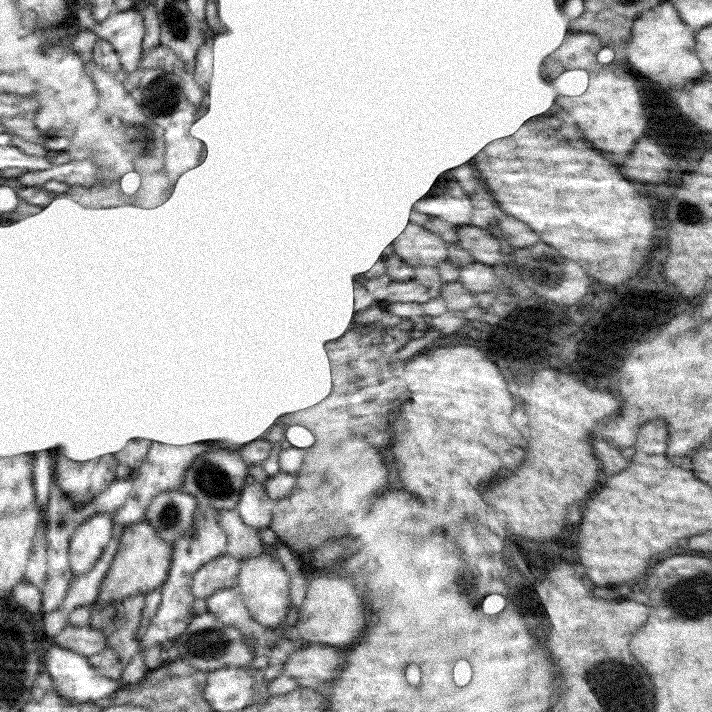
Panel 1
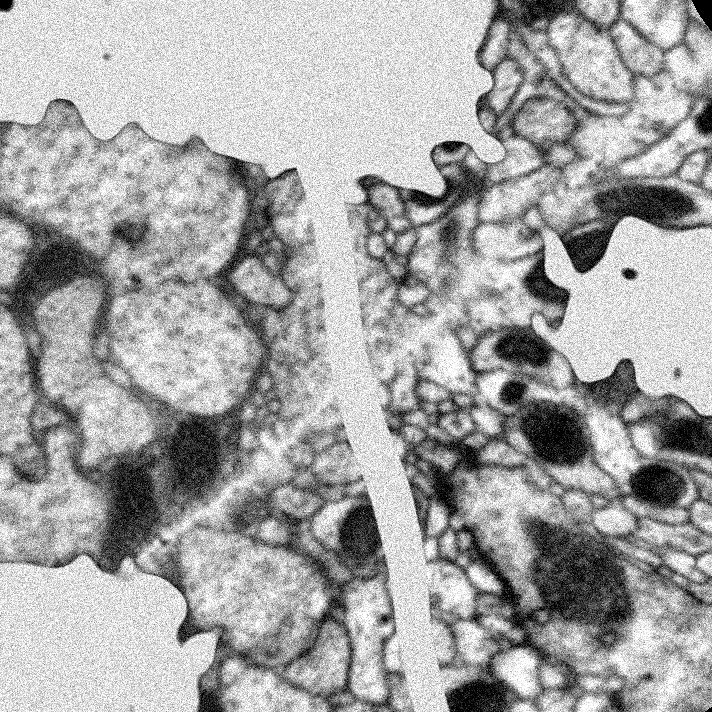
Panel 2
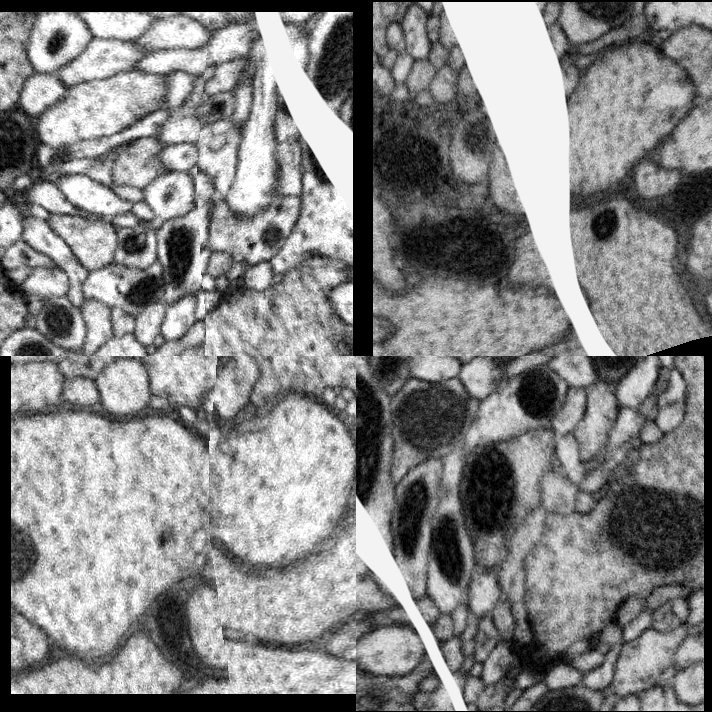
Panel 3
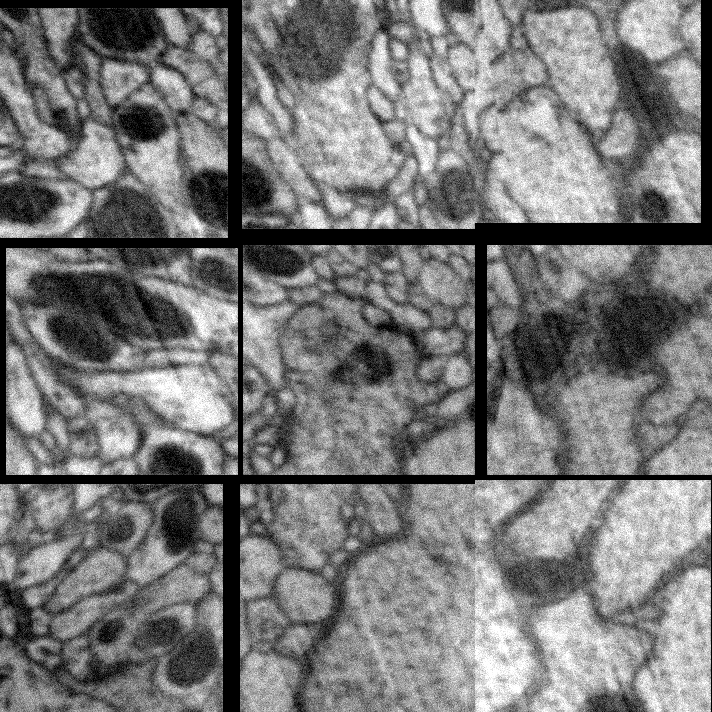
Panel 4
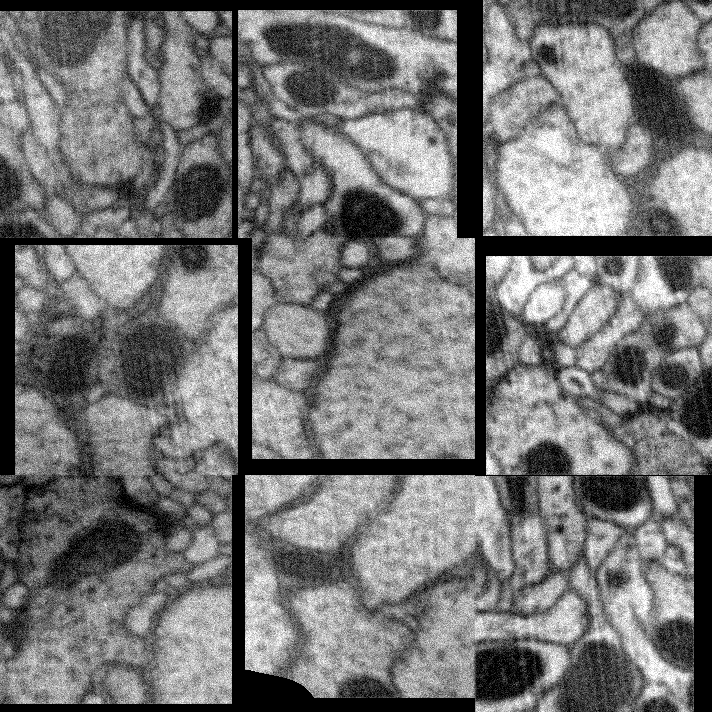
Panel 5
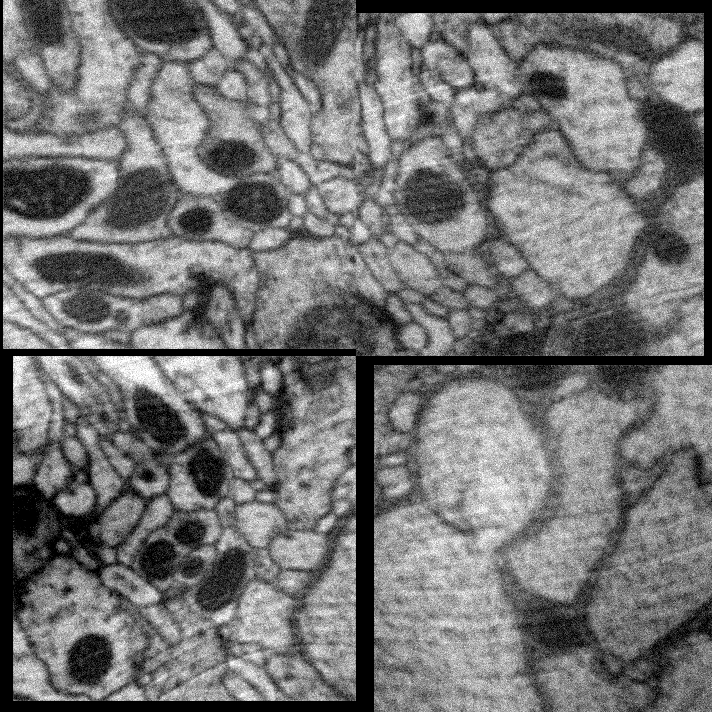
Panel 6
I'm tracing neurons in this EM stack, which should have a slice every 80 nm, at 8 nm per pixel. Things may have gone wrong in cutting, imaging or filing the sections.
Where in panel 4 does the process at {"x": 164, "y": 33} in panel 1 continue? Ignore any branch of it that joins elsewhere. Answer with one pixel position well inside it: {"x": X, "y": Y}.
{"x": 205, "y": 81}

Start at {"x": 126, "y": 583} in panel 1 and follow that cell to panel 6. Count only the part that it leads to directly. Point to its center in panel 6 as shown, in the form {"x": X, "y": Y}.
{"x": 109, "y": 529}

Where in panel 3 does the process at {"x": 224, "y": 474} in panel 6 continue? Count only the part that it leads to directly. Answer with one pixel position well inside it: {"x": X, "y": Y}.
{"x": 135, "y": 291}

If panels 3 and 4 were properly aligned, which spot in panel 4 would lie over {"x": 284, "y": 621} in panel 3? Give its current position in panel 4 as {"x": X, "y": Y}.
{"x": 618, "y": 470}

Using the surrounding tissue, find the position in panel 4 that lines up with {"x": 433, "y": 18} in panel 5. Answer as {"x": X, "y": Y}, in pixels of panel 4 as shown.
{"x": 221, "y": 276}

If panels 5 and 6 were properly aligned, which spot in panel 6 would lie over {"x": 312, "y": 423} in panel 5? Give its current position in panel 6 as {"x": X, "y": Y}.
{"x": 298, "y": 624}

